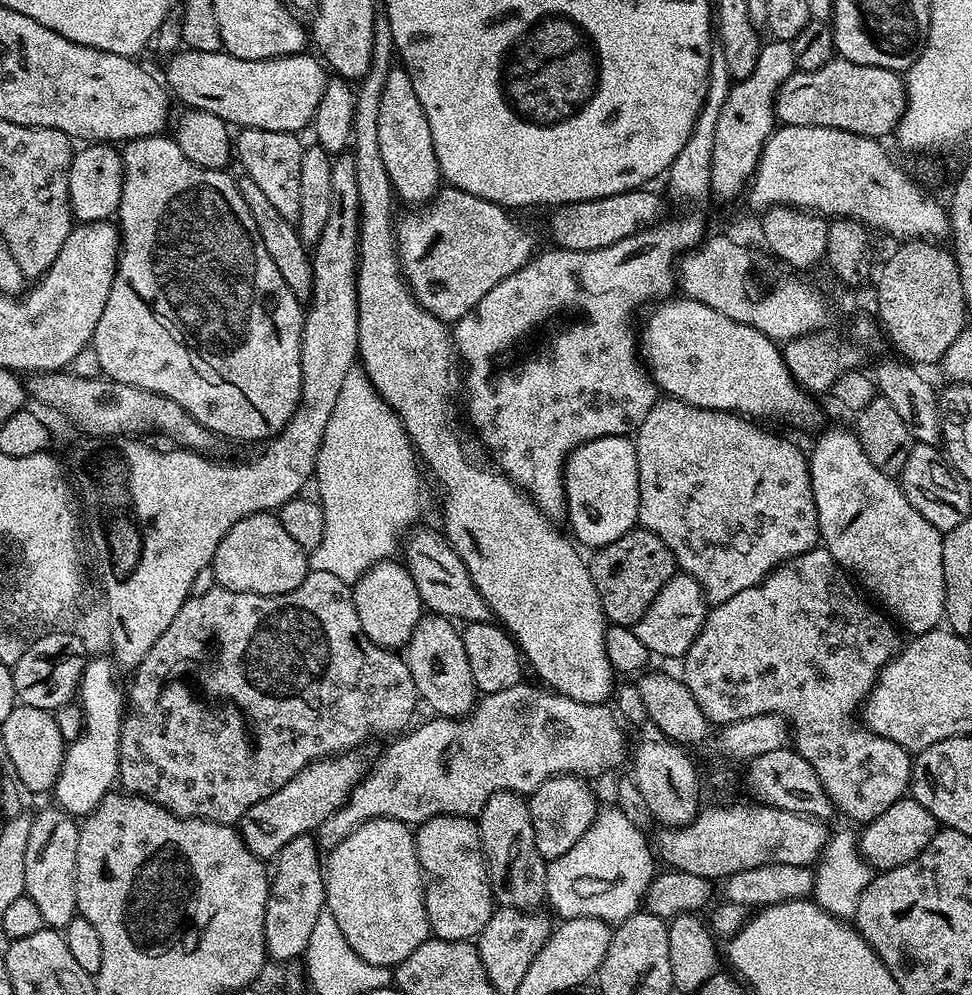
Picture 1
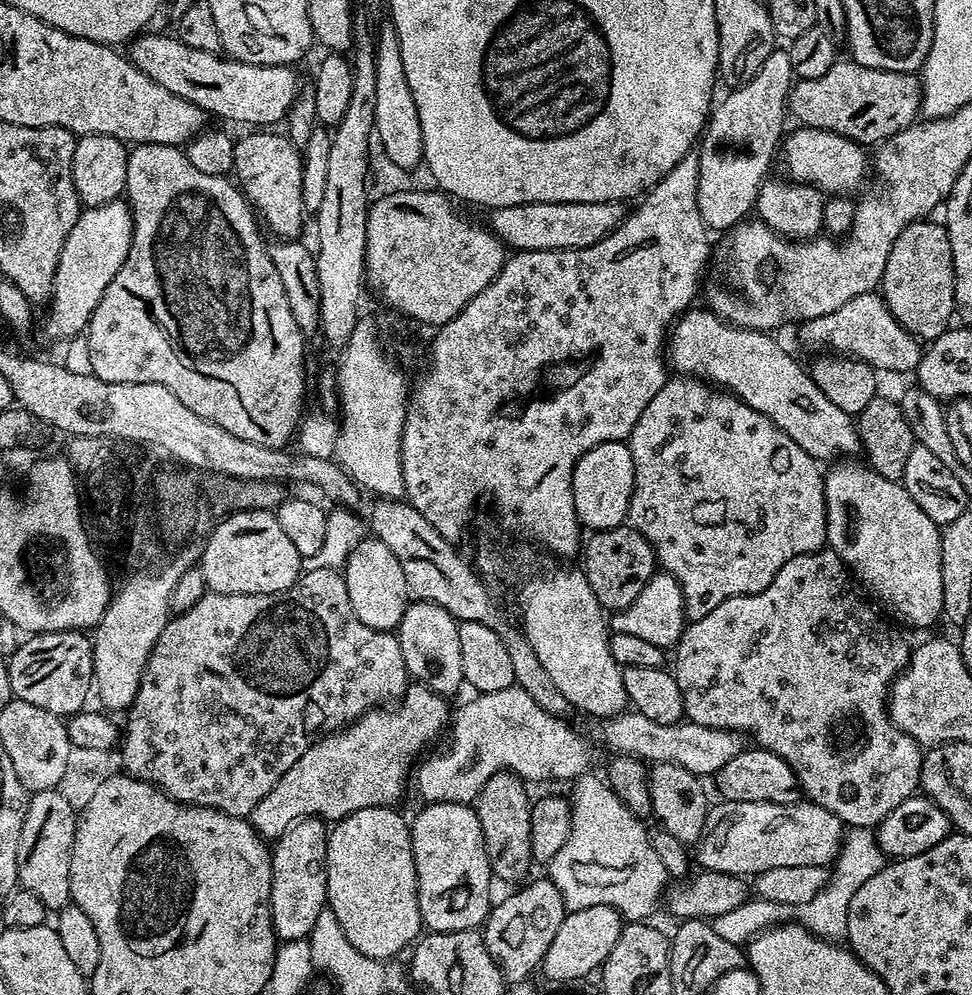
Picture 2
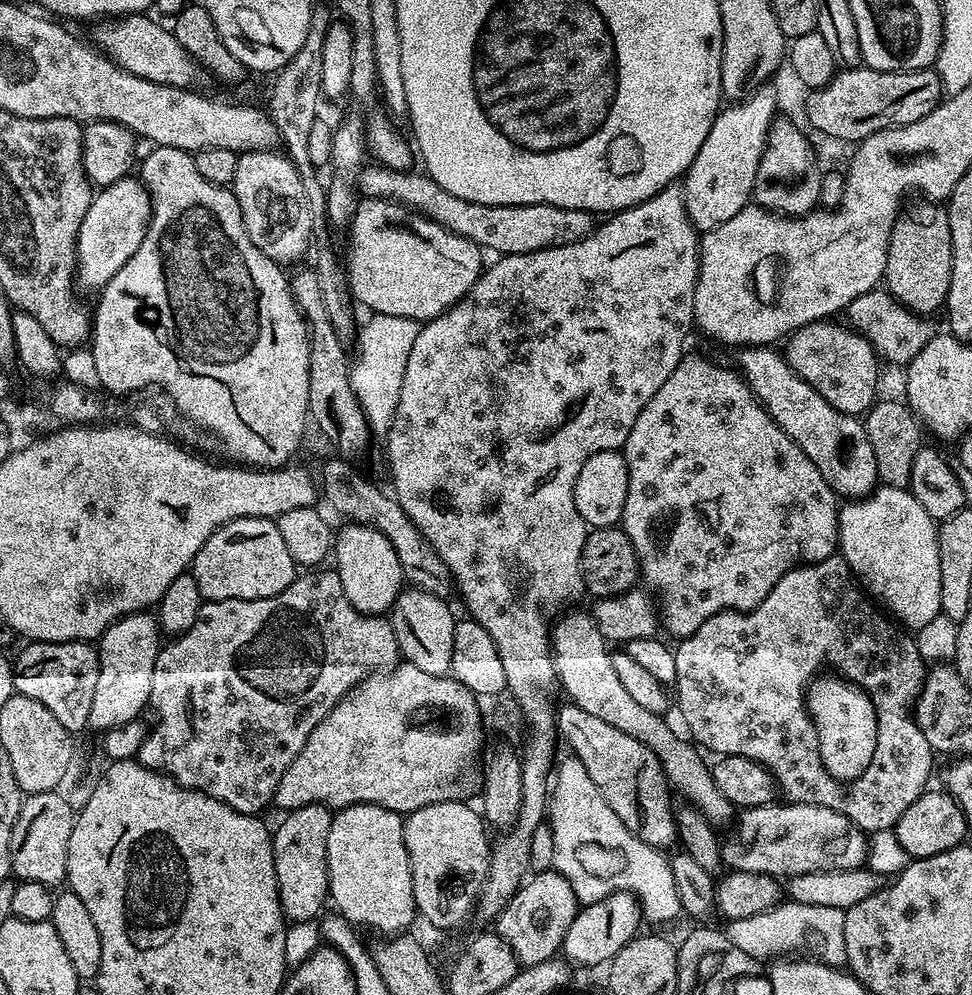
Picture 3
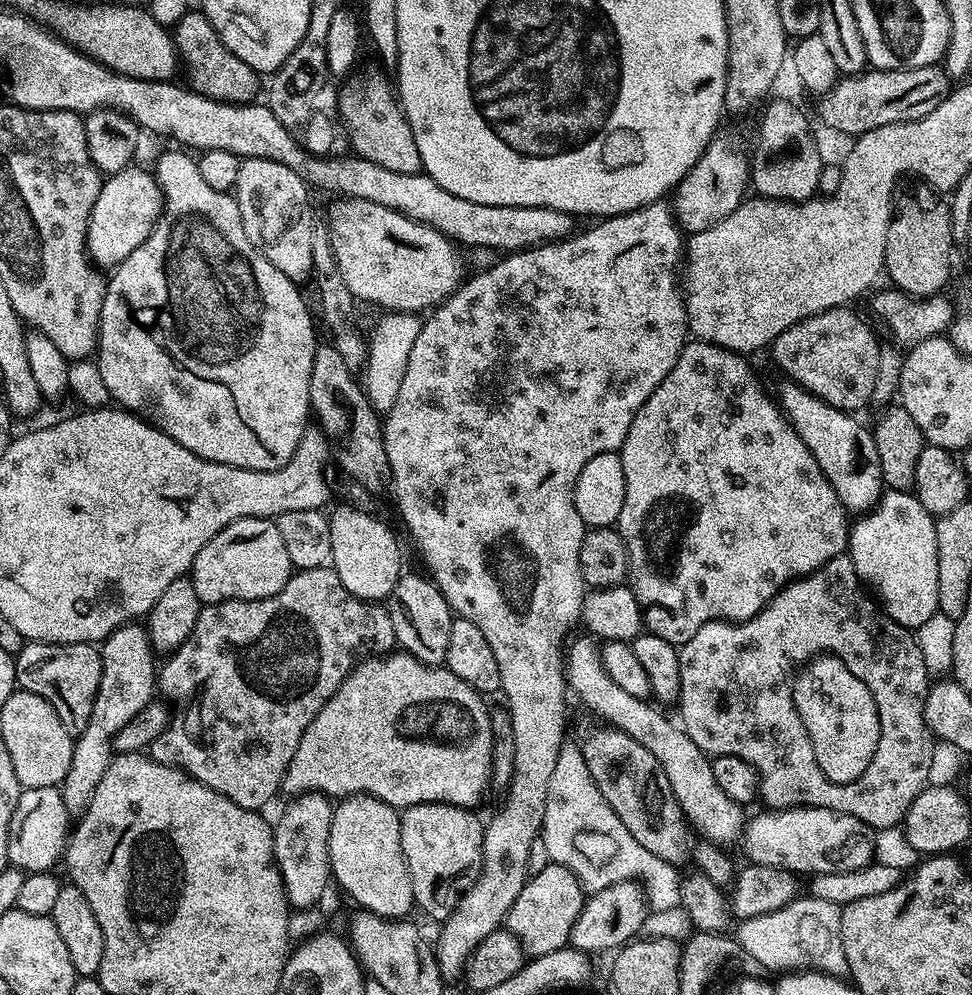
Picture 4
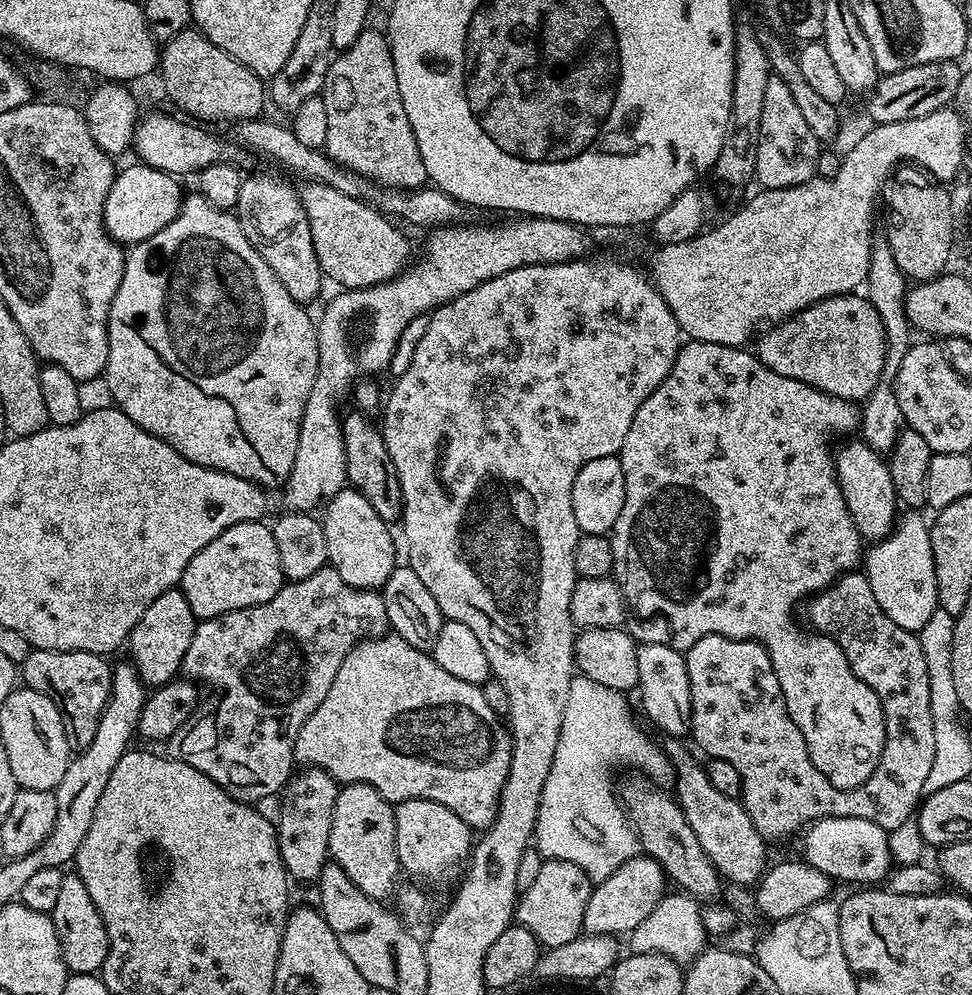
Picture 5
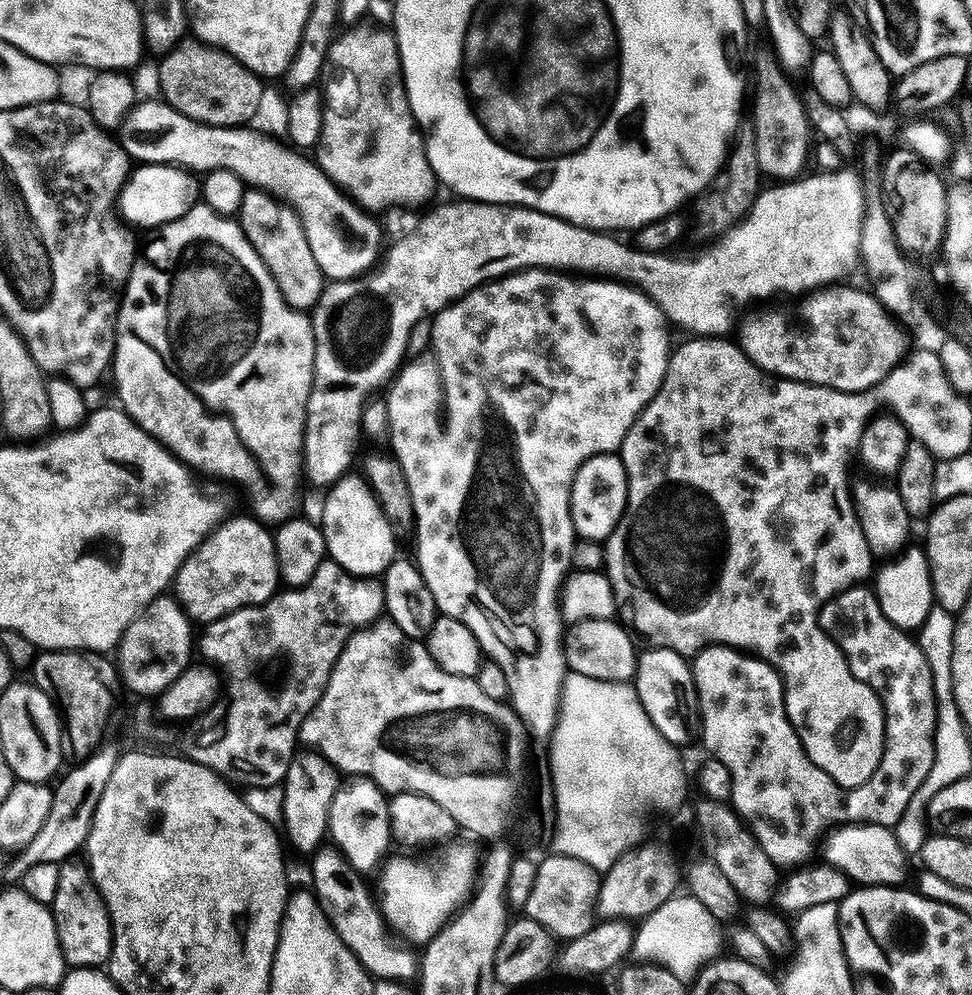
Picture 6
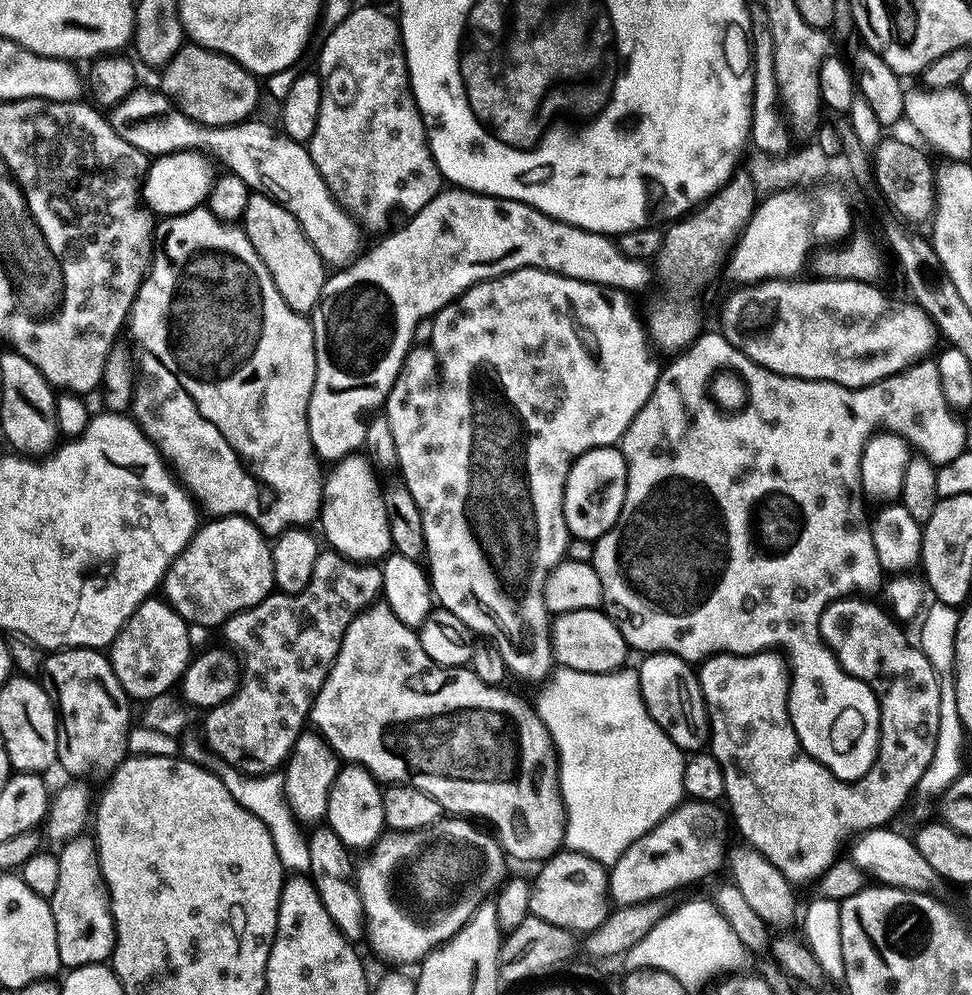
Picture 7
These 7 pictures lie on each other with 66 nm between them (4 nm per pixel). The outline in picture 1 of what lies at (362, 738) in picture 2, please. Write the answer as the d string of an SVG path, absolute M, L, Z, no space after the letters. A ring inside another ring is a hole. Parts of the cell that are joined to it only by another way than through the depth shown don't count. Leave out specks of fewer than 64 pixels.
M341 754L329 756L323 760L315 760L305 768L282 790L270 794L270 798L262 798L238 822L240 837L246 842L251 852L261 858L275 858L294 838L315 833L322 821L330 818L350 798L360 781L366 775L366 764L356 757L356 754Z

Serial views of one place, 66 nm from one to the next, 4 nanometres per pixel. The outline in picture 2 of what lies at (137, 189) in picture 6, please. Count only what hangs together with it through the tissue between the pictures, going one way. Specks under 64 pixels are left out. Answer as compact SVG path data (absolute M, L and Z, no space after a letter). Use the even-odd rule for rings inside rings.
M123 199L81 211L74 230L70 230L62 246L56 281L47 305L48 321L44 328L54 339L68 340L87 329L98 302L102 302L102 294L106 294L106 286L110 286L114 274L118 274L126 262L131 245L132 209Z

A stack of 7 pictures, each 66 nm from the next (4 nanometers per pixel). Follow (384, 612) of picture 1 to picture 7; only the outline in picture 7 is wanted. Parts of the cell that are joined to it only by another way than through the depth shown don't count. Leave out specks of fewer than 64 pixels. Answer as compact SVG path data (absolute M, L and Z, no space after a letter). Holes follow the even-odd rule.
M364 454L344 456L331 465L332 473L327 473L324 482L324 499L320 505L318 525L328 539L327 547L333 552L341 552L349 560L357 562L380 562L393 551L390 538L390 522L384 501L385 489L380 488L380 480L371 459Z

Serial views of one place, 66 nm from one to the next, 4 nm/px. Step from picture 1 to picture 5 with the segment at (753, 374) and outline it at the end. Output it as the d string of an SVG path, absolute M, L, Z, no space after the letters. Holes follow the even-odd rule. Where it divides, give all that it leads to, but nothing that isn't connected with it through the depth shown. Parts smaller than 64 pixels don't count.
M860 438L842 445L840 453L835 453L834 463L842 498L861 537L868 542L884 539L898 519L898 501L887 463Z

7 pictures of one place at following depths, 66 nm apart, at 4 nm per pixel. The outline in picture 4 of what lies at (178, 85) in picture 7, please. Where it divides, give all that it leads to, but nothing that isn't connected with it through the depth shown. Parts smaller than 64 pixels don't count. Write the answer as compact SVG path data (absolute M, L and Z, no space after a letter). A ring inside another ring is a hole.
M190 10L171 29L170 35L176 45L176 54L182 65L182 72L188 75L187 87L211 100L221 100L223 104L251 104L261 95L261 77L242 58L238 58L218 38L214 26L199 10Z

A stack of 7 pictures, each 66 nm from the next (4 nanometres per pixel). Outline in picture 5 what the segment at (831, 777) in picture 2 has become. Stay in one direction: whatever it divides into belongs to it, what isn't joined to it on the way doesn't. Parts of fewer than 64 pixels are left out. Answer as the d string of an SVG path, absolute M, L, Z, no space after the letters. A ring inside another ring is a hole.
M854 570L844 573L838 580L832 581L823 592L811 597L808 608L808 616L812 619L812 624L817 633L829 636L831 640L837 644L842 650L842 654L846 654L846 658L851 660L854 674L862 682L866 682L866 686L870 686L870 690L874 690L880 699L880 705L884 711L884 749L878 758L878 766L874 766L874 774L870 774L870 778L866 778L866 782L862 782L862 786L857 788L835 788L828 779L826 774L822 774L822 770L818 770L818 766L814 766L814 762L808 753L806 742L802 738L802 730L798 730L798 726L794 726L794 722L790 718L790 714L784 705L784 695L780 689L780 683L776 677L776 673L772 670L772 663L768 657L768 650L763 644L754 640L731 640L725 636L707 636L698 642L694 642L694 646L690 646L684 656L684 664L688 668L688 677L690 678L690 698L692 699L692 726L690 729L691 739L696 739L696 744L705 752L705 757L713 760L725 760L730 762L730 766L734 766L734 770L738 770L740 775L740 794L739 799L742 801L748 816L754 822L754 826L765 841L780 840L783 836L788 836L791 832L799 833L805 826L812 824L815 820L826 819L829 816L837 816L838 818L856 818L868 819L870 822L877 823L878 826L885 830L901 828L903 824L913 817L914 811L921 803L924 796L924 787L926 786L926 778L930 774L930 766L934 766L934 718L930 710L930 674L926 674L926 658L922 658L922 646L920 645L919 635L915 632L907 632L902 630L902 626L898 626L898 622L890 622L890 618L886 618L886 614L882 610L882 606L878 606L878 602L874 598L871 586L868 585L867 575L863 571Z

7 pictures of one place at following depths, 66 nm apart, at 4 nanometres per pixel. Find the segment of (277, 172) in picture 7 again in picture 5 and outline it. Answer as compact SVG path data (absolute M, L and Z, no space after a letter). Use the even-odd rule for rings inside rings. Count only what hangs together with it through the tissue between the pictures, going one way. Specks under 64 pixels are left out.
M152 112L148 117L137 123L136 131L132 133L132 144L141 161L152 168L160 168L164 172L181 174L180 172L199 173L201 168L211 164L223 164L235 161L236 155L242 151L239 143L231 144L212 132L202 128L195 128L192 124L183 124L164 112ZM308 182L305 185L299 189L300 201L310 224L320 271L327 279L329 276L337 280L345 289L369 288L391 280L405 267L408 240L379 207L371 208L356 200L360 198L355 195L340 192L328 184Z

